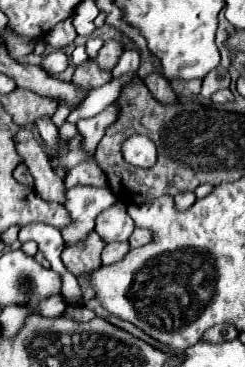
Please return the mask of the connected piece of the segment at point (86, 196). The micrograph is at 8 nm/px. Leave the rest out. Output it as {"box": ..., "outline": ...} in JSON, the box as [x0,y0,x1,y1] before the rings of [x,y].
{"box":[61,186,115,244],"outline":[[[75,186],[67,190],[67,204],[65,208],[69,210],[71,218],[75,220],[71,226],[67,226],[61,234],[65,244],[71,244],[73,240],[83,240],[93,226],[95,226],[95,216],[103,210],[107,210],[111,204],[115,204],[115,194],[103,186],[103,188],[91,188],[91,186]]]}

